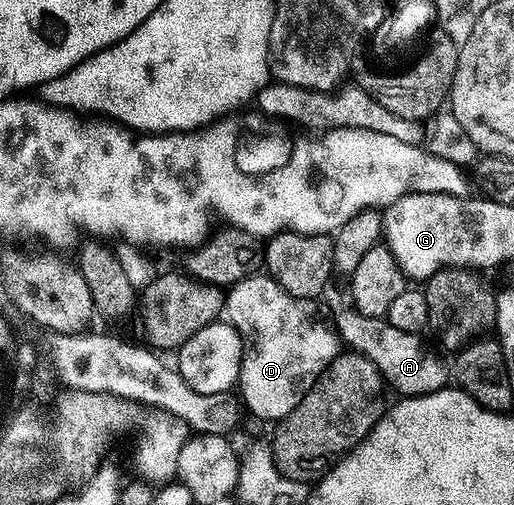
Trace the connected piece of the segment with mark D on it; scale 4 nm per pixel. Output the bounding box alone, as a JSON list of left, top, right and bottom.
[223,275,337,423]

